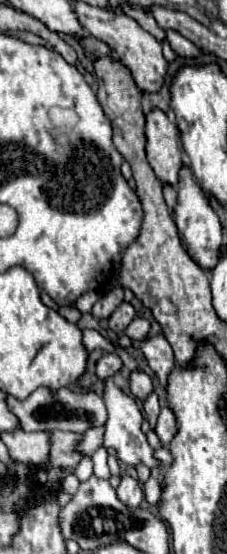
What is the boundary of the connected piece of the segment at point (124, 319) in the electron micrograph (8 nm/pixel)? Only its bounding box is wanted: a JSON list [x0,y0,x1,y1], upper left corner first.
[109,303,135,335]

